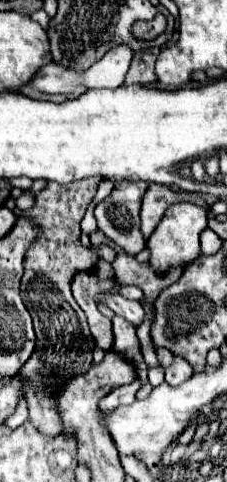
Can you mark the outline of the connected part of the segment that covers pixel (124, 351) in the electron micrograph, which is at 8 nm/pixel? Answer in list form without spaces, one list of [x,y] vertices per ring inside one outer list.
[[[117,315],[113,317],[113,347],[111,347],[111,351],[119,353],[127,361],[131,361],[135,365],[135,373],[141,381],[141,386],[147,384],[147,365],[141,355],[135,327]]]

